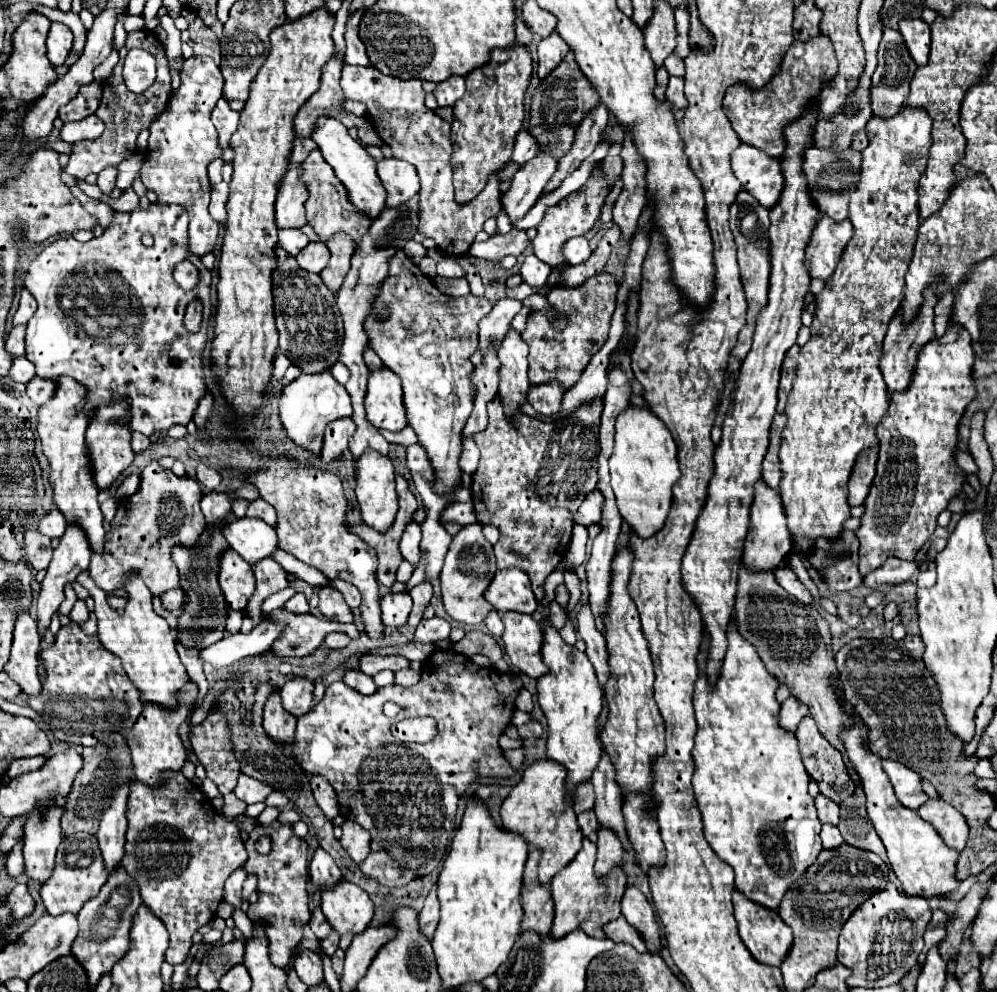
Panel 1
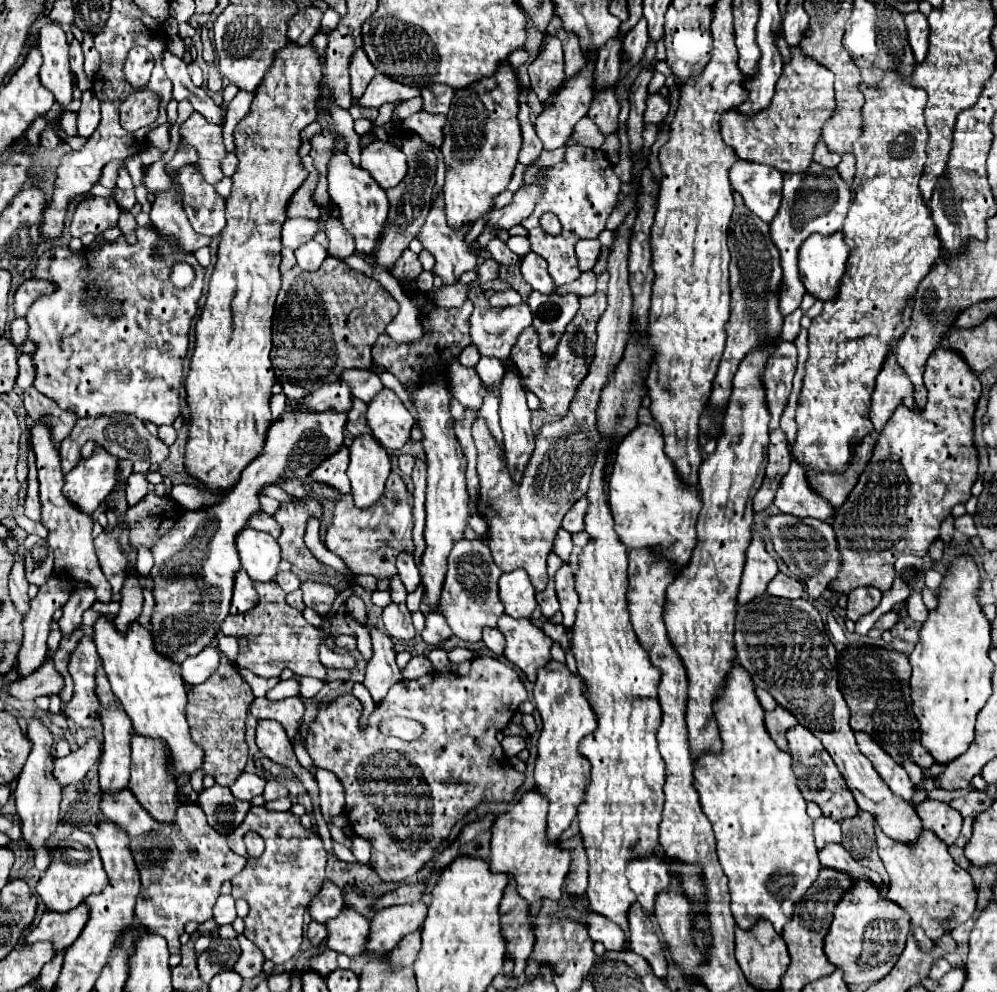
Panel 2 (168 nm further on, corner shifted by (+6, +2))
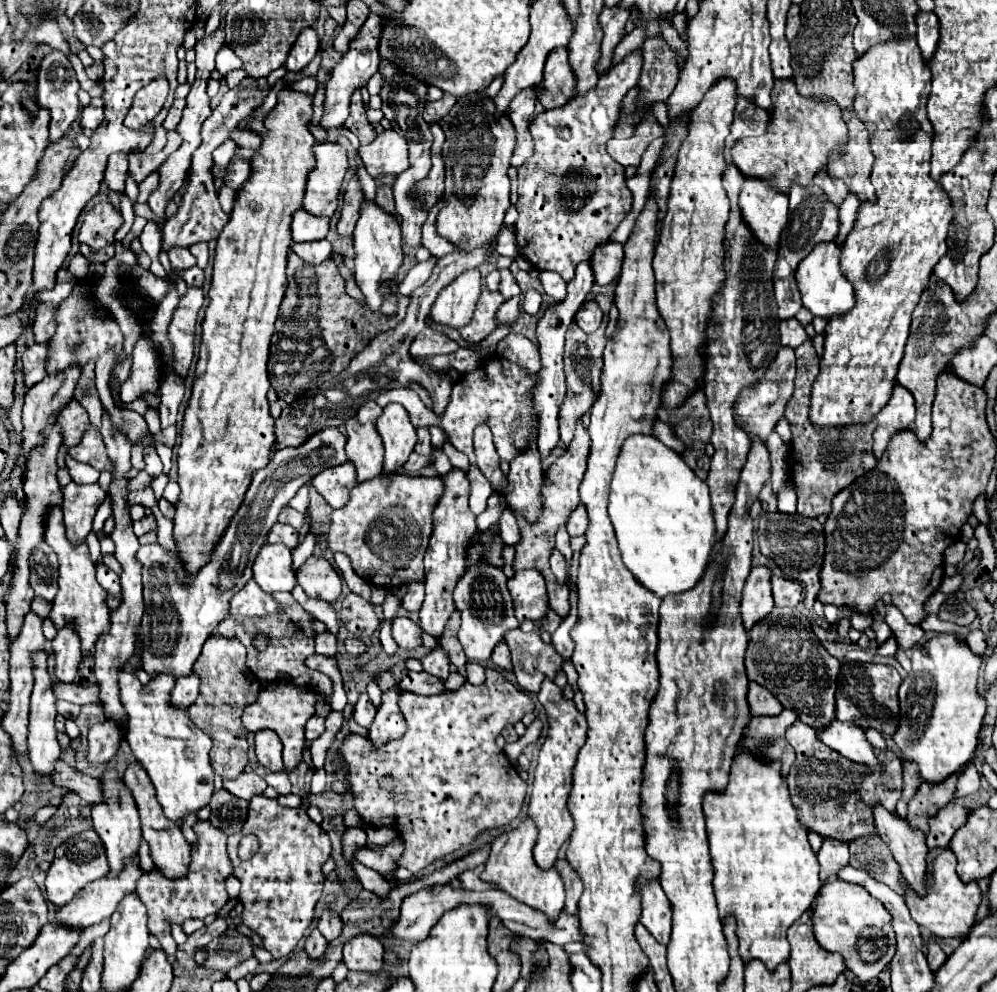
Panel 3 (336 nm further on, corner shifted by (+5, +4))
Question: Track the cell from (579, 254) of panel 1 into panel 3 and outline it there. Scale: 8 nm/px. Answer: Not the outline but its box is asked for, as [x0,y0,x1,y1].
[592,243,622,285]

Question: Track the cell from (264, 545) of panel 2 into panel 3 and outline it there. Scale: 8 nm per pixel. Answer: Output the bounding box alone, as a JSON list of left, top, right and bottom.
[254,543,296,593]

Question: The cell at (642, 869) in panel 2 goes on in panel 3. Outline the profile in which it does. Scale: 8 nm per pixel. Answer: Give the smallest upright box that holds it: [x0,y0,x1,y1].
[640,881,672,945]

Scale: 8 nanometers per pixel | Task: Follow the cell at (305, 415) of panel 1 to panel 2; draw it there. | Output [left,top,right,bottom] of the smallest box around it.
[151,403,347,663]

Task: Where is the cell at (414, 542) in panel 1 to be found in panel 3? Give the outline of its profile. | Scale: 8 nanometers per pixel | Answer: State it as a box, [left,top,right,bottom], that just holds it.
[402,581,424,611]

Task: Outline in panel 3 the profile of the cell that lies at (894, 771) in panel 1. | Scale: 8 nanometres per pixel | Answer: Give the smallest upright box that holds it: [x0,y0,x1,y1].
[816,719,880,767]

